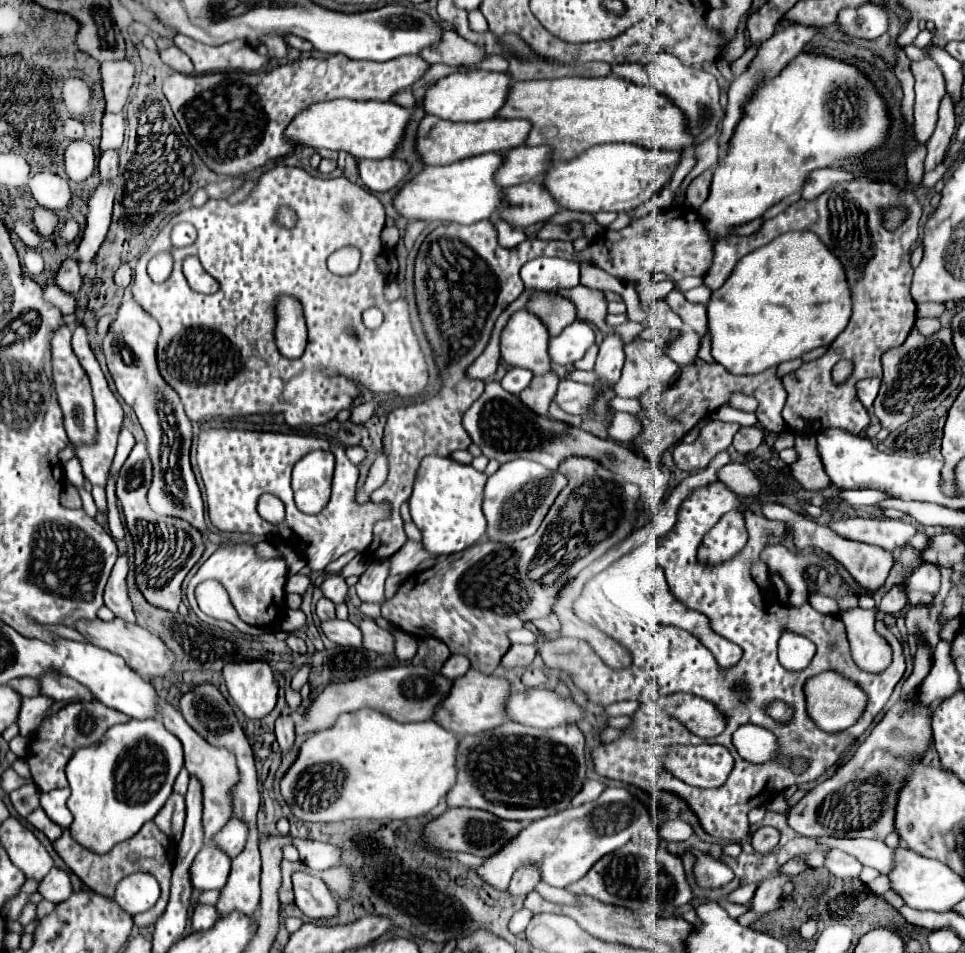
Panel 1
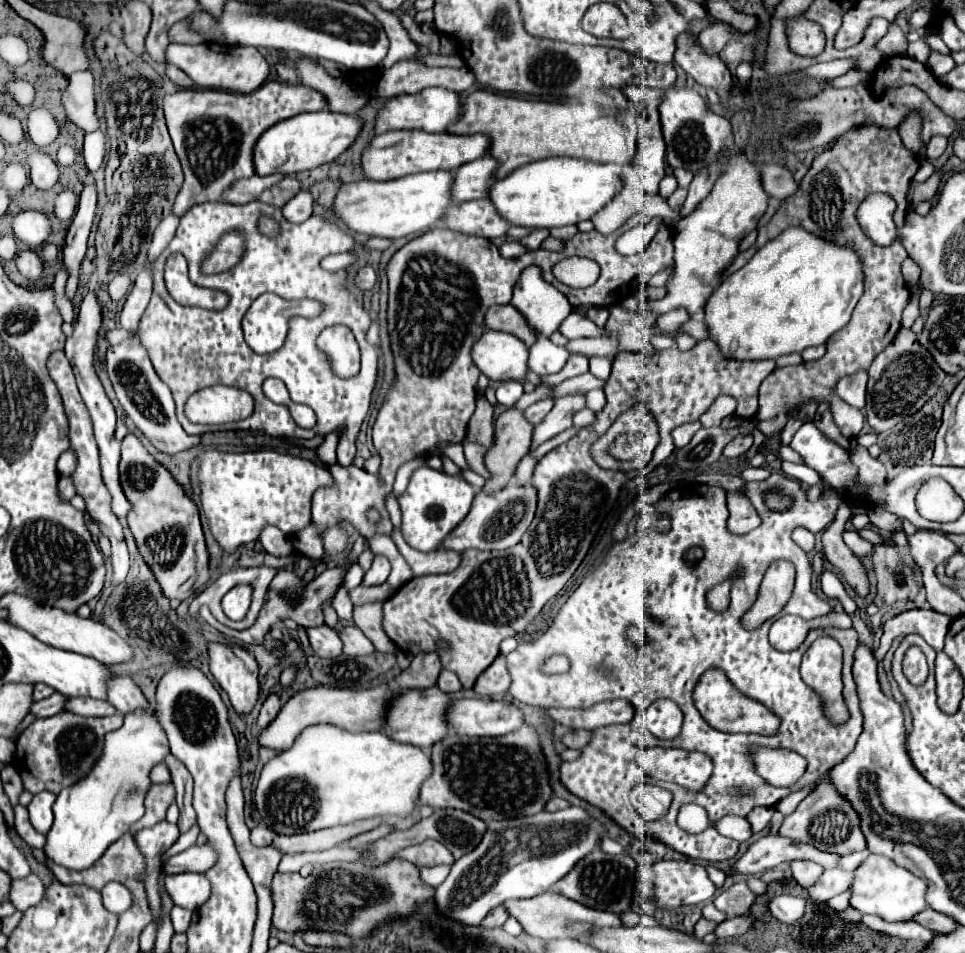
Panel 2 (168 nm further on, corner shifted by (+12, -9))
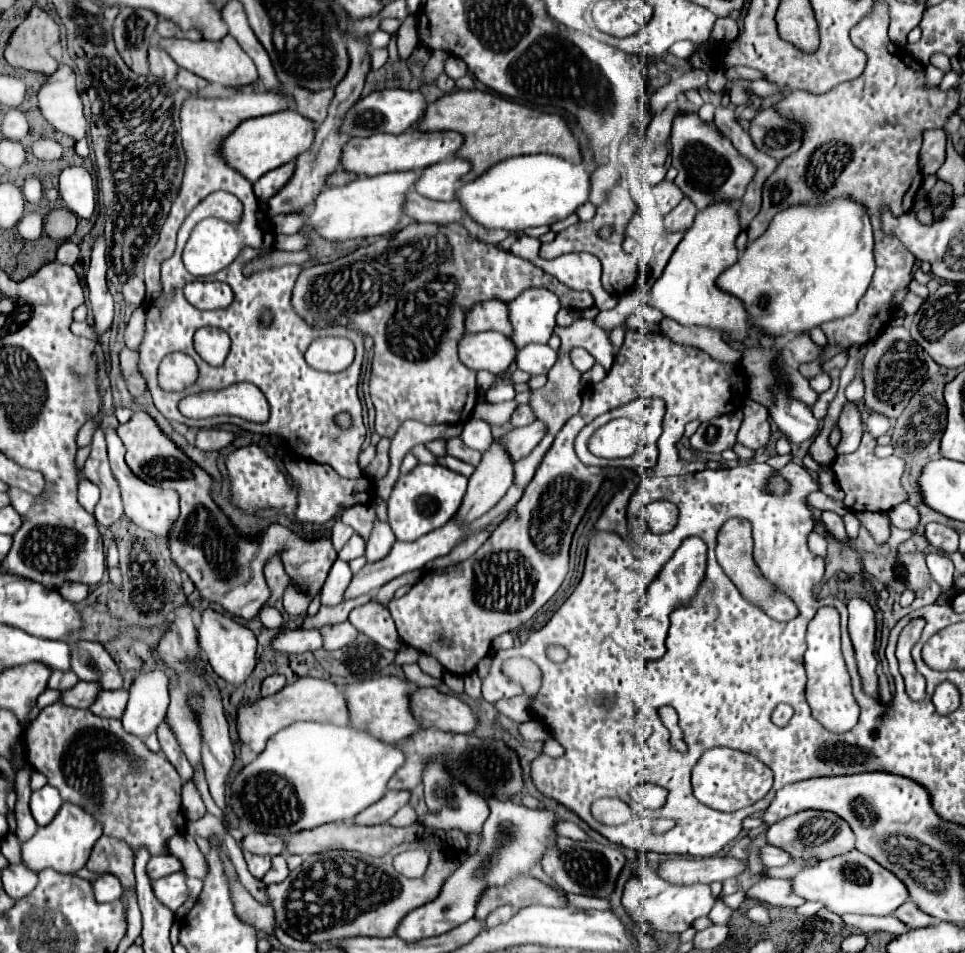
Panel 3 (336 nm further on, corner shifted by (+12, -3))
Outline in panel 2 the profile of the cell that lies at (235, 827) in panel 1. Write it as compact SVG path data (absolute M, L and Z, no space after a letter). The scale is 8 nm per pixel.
M209 844L205 846L191 846L169 860L163 862L163 872L169 874L183 874L183 872L207 872L215 864L215 850Z

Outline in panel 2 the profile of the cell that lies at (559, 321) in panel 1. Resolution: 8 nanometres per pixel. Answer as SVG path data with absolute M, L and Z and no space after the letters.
M511 304L491 306L485 314L485 328L513 334L527 346L533 346L537 340L537 334L527 326L525 318Z

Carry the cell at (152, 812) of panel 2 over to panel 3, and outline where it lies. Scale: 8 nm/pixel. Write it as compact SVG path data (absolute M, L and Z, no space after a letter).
M55 702L55 704L51 704L51 706L43 708L43 710L39 712L39 716L37 716L35 720L31 720L31 724L27 724L27 728L25 728L25 732L23 732L23 746L25 746L25 752L27 752L27 762L31 762L31 768L37 770L37 772L41 772L41 774L47 778L47 782L59 790L59 794L61 794L63 800L69 800L69 802L79 804L81 808L85 808L85 810L87 810L89 814L93 814L99 822L103 822L103 834L113 836L113 838L123 838L123 840L127 840L127 844L129 844L133 850L137 850L139 846L147 846L153 856L155 856L155 854L165 854L165 852L167 852L167 850L163 850L163 848L165 848L165 842L167 842L173 834L185 830L185 816L183 816L183 812L181 812L181 796L179 796L179 792L181 792L181 778L179 778L177 770L171 766L171 762L169 762L163 754L153 754L153 752L149 752L147 746L143 744L143 740L139 740L139 738L123 732L121 720L115 720L115 718L99 718L99 716L95 716L91 710L69 708L69 706L65 706L65 704Z

